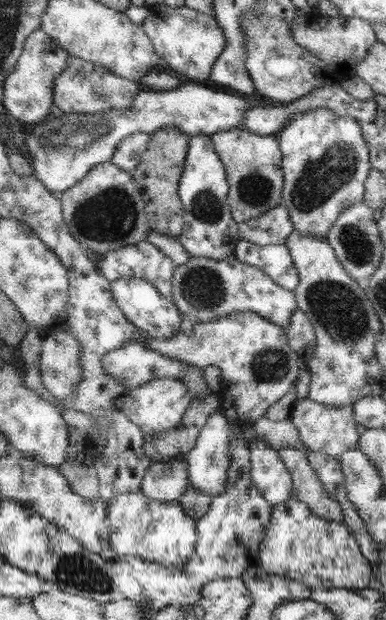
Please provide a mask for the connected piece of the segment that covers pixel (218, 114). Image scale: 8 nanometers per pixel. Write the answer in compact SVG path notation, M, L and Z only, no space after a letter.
M188 81L173 90L139 91L129 109L50 117L45 122L39 122L29 135L25 135L25 146L34 161L36 178L51 193L60 195L80 184L97 165L111 163L121 142L133 134L143 132L152 135L173 124L190 138L213 136L241 127L249 108L249 102L239 96L228 94L225 90L213 90L200 82Z

